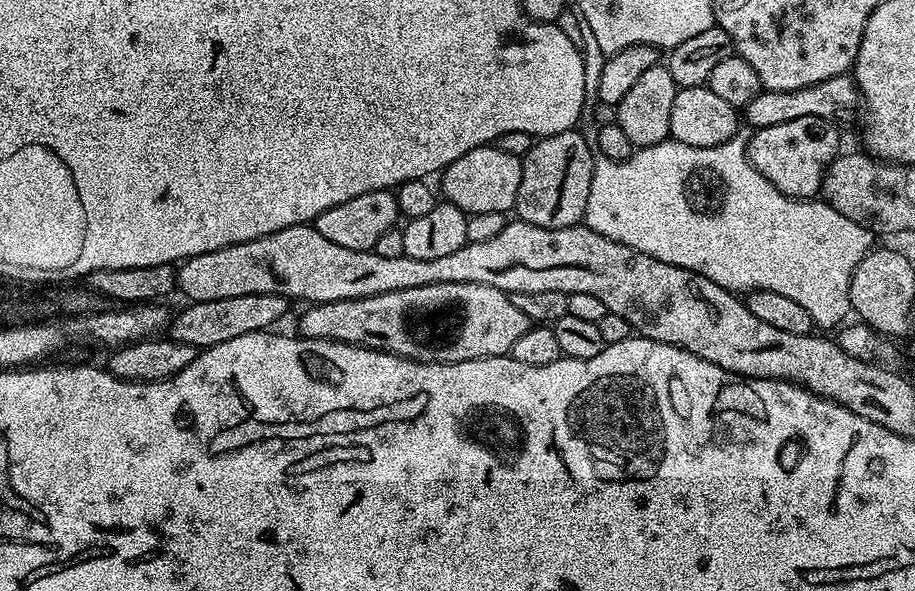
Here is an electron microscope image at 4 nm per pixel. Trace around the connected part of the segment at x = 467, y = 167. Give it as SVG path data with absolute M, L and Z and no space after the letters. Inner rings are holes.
M483 144L481 148L470 150L462 154L462 158L450 162L450 166L439 177L438 188L447 203L458 206L458 210L468 216L495 212L508 214L516 207L518 186L522 186L523 165L521 157L506 154L506 150L499 146Z

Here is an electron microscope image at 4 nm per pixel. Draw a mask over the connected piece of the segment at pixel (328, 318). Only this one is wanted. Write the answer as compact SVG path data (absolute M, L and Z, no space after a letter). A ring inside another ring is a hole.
M442 282L434 286L418 286L414 290L374 294L370 298L314 304L305 309L300 316L298 329L303 339L359 344L361 348L405 356L408 360L417 360L419 364L453 364L487 356L507 356L511 353L514 342L518 342L518 338L522 338L522 334L526 334L530 327L526 314L514 307L508 293L494 286L482 286L474 282Z

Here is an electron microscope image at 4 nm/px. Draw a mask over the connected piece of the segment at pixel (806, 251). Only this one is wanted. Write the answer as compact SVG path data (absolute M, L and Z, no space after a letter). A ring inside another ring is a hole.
M737 134L731 140L722 142L718 146L703 148L702 146L686 146L686 142L678 142L669 138L649 148L636 148L628 160L611 160L605 156L597 155L592 165L590 198L586 198L586 214L583 223L606 238L630 246L635 252L650 254L650 258L658 258L658 262L670 262L670 266L682 266L686 270L702 274L706 278L710 278L710 282L718 282L718 286L728 289L729 292L747 294L753 288L775 290L777 294L783 294L784 297L790 298L793 302L798 302L798 306L802 306L802 310L806 310L806 314L810 314L813 325L817 329L828 330L824 328L832 327L835 329L849 319L848 291L850 290L850 278L854 274L858 262L862 262L865 254L872 251L874 233L868 228L858 226L858 222L850 222L850 218L838 214L838 210L825 204L823 199L793 200L792 197L782 194L782 190L775 188L770 181L762 178L762 174L758 174L758 170L754 170L748 157L748 141L747 135Z

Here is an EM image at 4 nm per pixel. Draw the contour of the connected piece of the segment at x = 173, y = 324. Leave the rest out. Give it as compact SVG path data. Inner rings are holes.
M241 294L238 298L214 298L185 303L180 313L171 317L167 335L178 342L186 342L197 350L213 348L230 338L242 338L242 334L254 334L275 329L276 323L288 312L290 301L278 294Z

